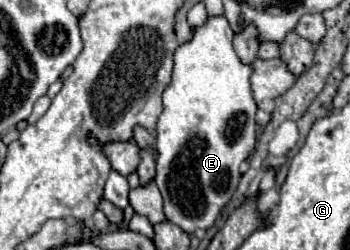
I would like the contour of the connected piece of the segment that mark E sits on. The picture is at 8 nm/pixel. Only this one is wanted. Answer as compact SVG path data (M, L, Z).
M210 17L206 25L194 29L194 39L180 45L174 55L172 83L164 91L164 111L156 125L156 185L164 197L164 213L168 221L194 233L196 229L210 229L222 207L234 195L240 181L240 163L248 159L256 143L256 101L250 89L252 67L244 65L232 45L234 31L226 17Z

